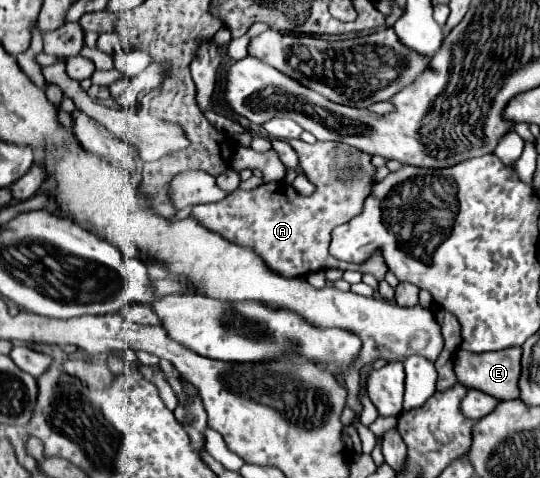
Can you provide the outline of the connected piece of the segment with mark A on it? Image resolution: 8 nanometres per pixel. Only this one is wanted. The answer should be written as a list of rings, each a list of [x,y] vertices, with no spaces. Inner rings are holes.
[[[289,140],[289,144],[297,152],[301,168],[317,186],[315,194],[303,198],[285,180],[261,184],[253,190],[237,188],[221,202],[193,206],[191,218],[195,218],[207,230],[221,234],[229,242],[239,242],[241,246],[251,248],[263,262],[267,262],[267,266],[271,266],[273,272],[283,278],[297,278],[325,268],[339,268],[373,274],[379,282],[385,280],[387,266],[383,266],[383,258],[379,258],[379,254],[365,264],[347,264],[329,254],[331,230],[359,214],[363,208],[363,198],[373,186],[371,176],[375,166],[371,164],[371,172],[365,172],[351,152],[339,148],[339,142],[307,144],[303,140]]]

